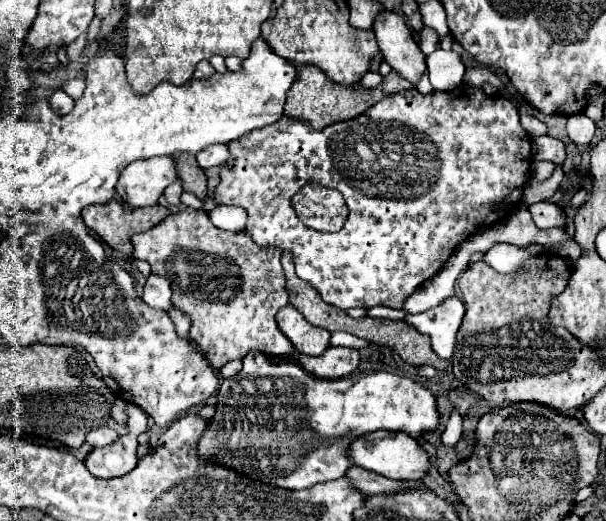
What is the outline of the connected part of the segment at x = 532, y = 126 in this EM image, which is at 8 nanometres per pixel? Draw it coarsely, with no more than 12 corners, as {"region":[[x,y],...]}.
{"region":[[521,116],[521,124],[533,138],[547,134],[547,126],[533,116]]}

